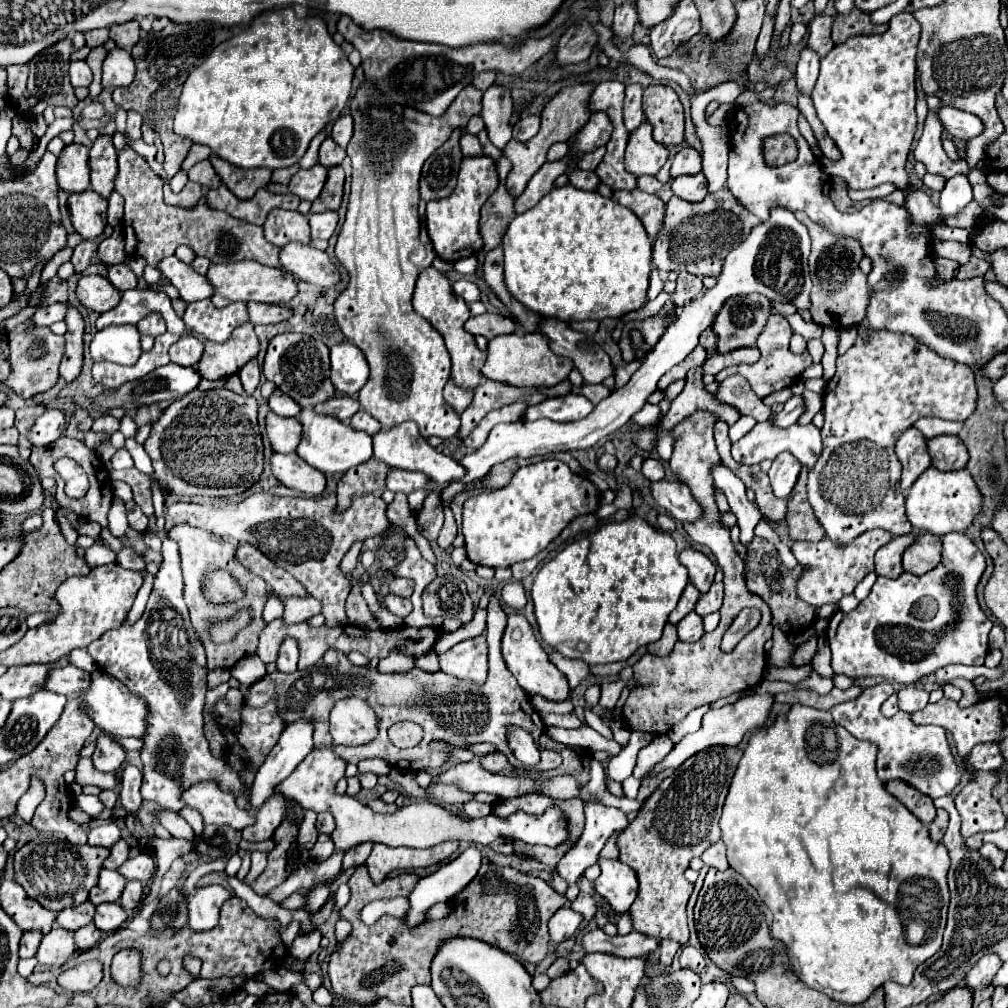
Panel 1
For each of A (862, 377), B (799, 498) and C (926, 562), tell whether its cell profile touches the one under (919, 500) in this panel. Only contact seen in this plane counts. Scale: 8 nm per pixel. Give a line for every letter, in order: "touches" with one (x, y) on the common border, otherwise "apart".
A: touches (906, 514)
B: apart
C: touches (929, 532)

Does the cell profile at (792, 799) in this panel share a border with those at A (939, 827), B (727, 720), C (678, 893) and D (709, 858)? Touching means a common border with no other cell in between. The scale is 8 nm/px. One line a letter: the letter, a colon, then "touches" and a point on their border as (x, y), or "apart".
A: touches (931, 837)
B: touches (759, 728)
C: touches (726, 796)
D: touches (726, 852)

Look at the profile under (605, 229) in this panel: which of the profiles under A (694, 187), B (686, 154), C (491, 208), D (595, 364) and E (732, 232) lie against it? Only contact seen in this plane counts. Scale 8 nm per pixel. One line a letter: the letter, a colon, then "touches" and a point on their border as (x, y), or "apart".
A: apart
B: apart
C: touches (505, 229)
D: touches (557, 319)
E: touches (652, 255)

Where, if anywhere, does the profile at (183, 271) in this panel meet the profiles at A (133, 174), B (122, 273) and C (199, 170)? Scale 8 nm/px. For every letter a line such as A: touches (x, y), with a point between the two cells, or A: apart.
A: touches (163, 258)
B: apart
C: apart

